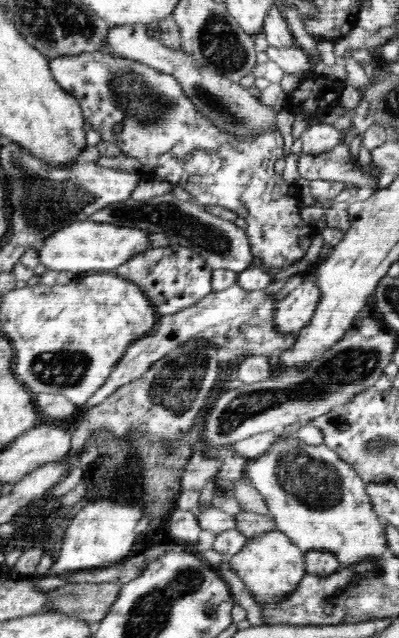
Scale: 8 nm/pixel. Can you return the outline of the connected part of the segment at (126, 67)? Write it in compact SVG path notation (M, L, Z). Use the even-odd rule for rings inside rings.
M108 51L62 55L49 62L49 69L56 84L78 101L87 127L100 133L102 141L119 146L123 156L140 161L143 167L149 168L150 177L184 188L200 207L219 205L246 220L250 227L252 255L263 267L288 269L306 257L317 231L314 225L306 225L300 216L300 196L296 186L288 184L282 174L274 171L274 164L284 156L284 139L278 129L261 132L250 140L222 132L212 126L206 116L196 112L194 102L184 96L174 75L158 72L126 57L113 58ZM116 124L124 126L119 133L112 131Z

